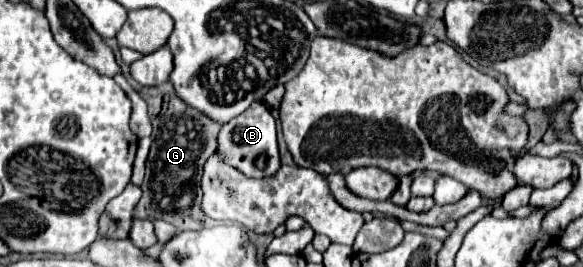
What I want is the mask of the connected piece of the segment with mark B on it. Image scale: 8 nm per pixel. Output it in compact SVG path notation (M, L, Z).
M252 102L244 114L226 122L218 136L218 152L226 164L234 166L248 178L266 178L278 172L280 152L276 140L276 120L272 118L268 106L264 102Z

